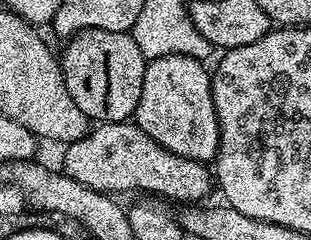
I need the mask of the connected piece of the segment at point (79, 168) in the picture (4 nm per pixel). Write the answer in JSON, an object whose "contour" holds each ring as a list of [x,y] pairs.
{"contour":[[[128,121],[97,124],[82,139],[67,142],[63,149],[62,172],[78,183],[86,183],[86,187],[99,193],[121,195],[131,189],[141,189],[144,195],[161,193],[172,201],[200,203],[214,189],[214,177],[205,162],[186,159],[182,155],[174,155],[174,151],[166,151],[166,147],[150,139],[146,131]]]}

